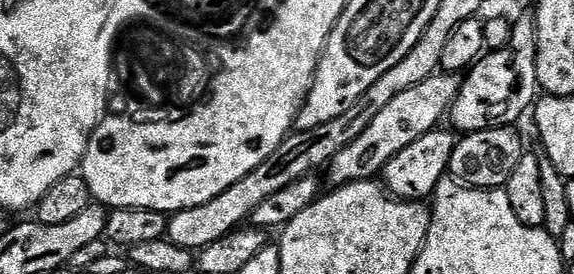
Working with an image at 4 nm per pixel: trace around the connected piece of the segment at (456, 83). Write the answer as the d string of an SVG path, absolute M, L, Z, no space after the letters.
M438 73L419 81L419 85L411 85L399 97L393 98L384 109L379 109L359 137L351 141L342 151L335 153L335 157L327 164L329 179L334 188L345 186L346 183L358 183L364 179L373 181L384 172L387 161L395 157L411 145L411 141L419 141L427 132L434 130L441 118L450 114L454 99L461 88L462 76L457 73Z

